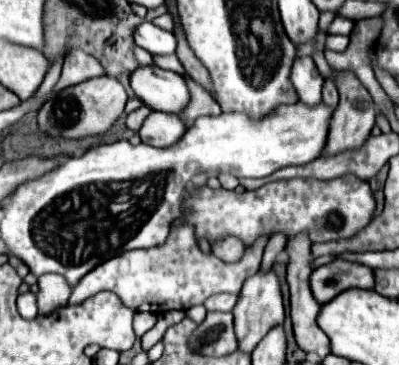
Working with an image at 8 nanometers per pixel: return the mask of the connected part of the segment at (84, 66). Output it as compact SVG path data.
M70 51L64 59L64 69L62 69L62 77L60 81L56 83L54 91L62 91L70 85L78 85L82 81L88 81L88 79L94 79L94 77L102 77L106 75L104 67L100 65L98 59L94 59L92 55L84 53L84 51Z

